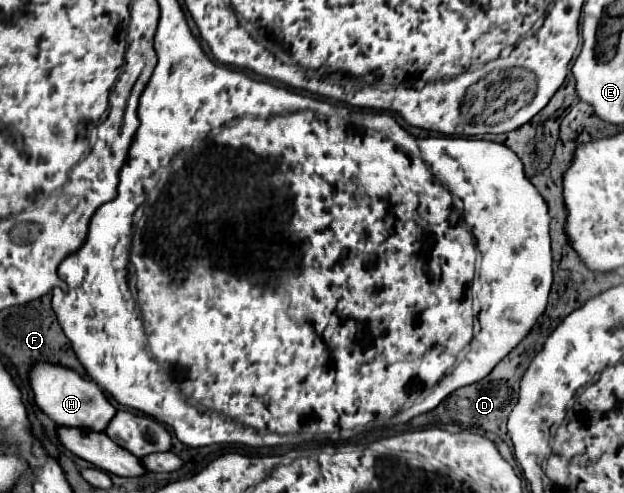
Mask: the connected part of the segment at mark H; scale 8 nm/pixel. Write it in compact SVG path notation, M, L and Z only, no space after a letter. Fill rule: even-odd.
M35 364L29 372L29 380L31 380L31 388L35 392L37 406L51 420L55 420L61 426L79 428L79 430L87 430L87 432L91 432L91 430L105 432L117 412L93 380L85 380L69 368L55 366L55 364Z

